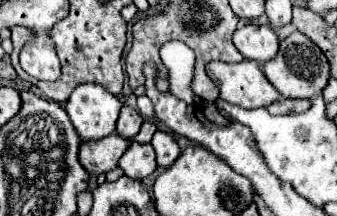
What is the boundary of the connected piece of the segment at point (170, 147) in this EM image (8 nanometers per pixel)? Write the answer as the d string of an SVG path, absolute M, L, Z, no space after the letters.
M166 131L154 133L152 147L156 151L156 161L158 161L160 167L170 167L176 161L176 157L180 155L180 147L178 147L176 139Z

